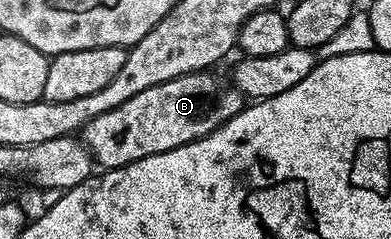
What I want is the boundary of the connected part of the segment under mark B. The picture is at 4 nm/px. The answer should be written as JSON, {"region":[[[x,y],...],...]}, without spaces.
{"region":[[[212,73],[183,75],[162,85],[150,85],[150,89],[142,89],[138,97],[122,101],[118,109],[94,117],[94,121],[84,127],[82,142],[93,160],[99,166],[101,163],[101,168],[125,167],[134,161],[142,161],[142,157],[154,157],[209,135],[245,106],[245,96],[235,86],[223,87]]]}

